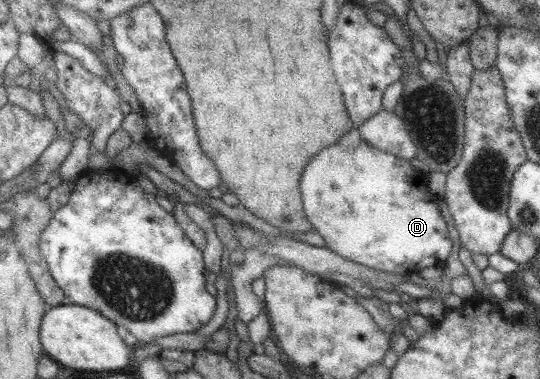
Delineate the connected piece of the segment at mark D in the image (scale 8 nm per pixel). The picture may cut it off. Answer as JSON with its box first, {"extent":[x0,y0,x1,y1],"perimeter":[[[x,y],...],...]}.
{"extent":[299,127,452,275],"perimeter":[[[353,127],[350,131],[346,131],[336,143],[324,147],[324,149],[318,151],[318,153],[308,161],[308,165],[304,167],[304,173],[301,174],[301,179],[299,180],[299,189],[304,215],[311,224],[313,231],[320,234],[325,242],[325,246],[330,249],[330,251],[334,251],[334,253],[344,259],[349,259],[354,263],[359,263],[378,270],[380,274],[387,272],[410,275],[415,272],[418,273],[421,269],[424,269],[424,267],[444,267],[446,257],[450,255],[452,241],[450,241],[450,237],[448,237],[448,229],[446,229],[446,223],[439,210],[442,198],[438,197],[436,194],[432,194],[427,188],[427,179],[424,171],[420,173],[420,171],[417,171],[410,165],[408,160],[398,158],[385,151],[380,151],[372,147],[369,143],[364,142],[356,127]]]}

